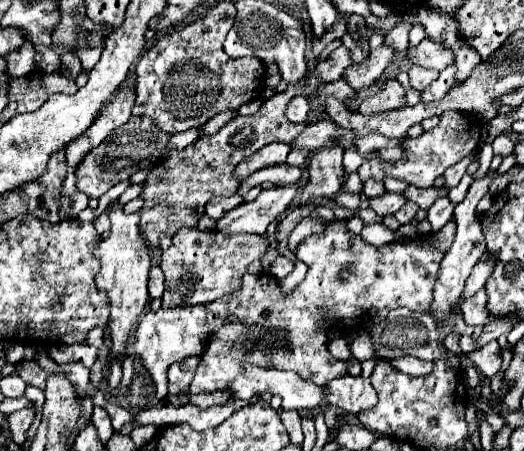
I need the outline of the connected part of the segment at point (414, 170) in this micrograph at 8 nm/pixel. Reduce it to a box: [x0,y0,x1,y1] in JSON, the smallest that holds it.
[358,111,484,189]

